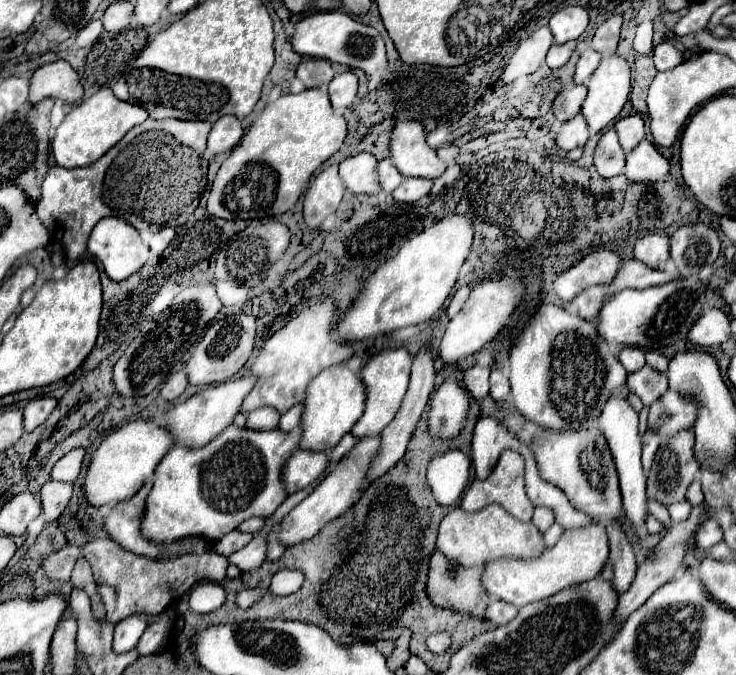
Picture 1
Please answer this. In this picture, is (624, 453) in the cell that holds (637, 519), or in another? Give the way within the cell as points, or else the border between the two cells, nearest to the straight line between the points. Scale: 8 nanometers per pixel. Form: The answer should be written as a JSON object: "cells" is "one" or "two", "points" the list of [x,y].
{"cells":"one","points":[[637,496]]}

